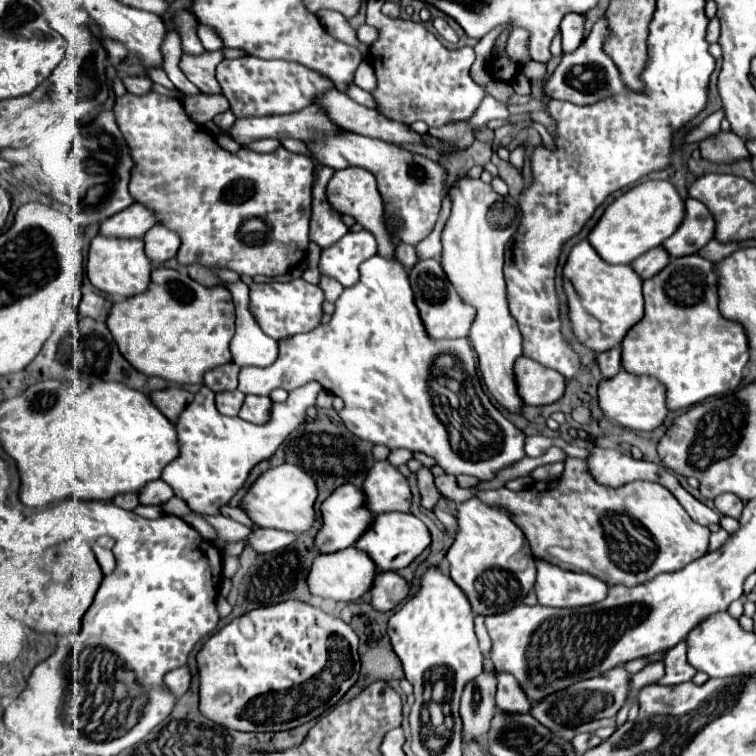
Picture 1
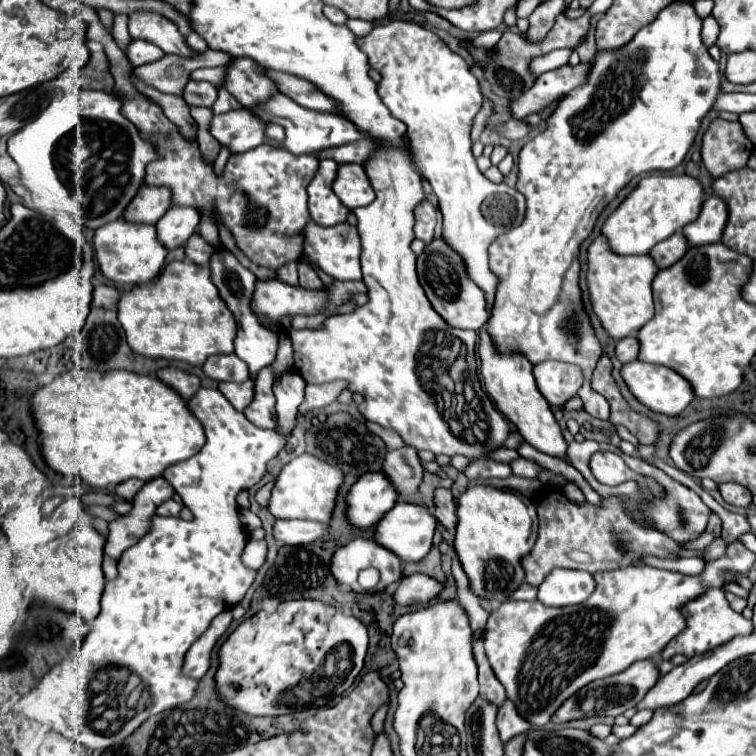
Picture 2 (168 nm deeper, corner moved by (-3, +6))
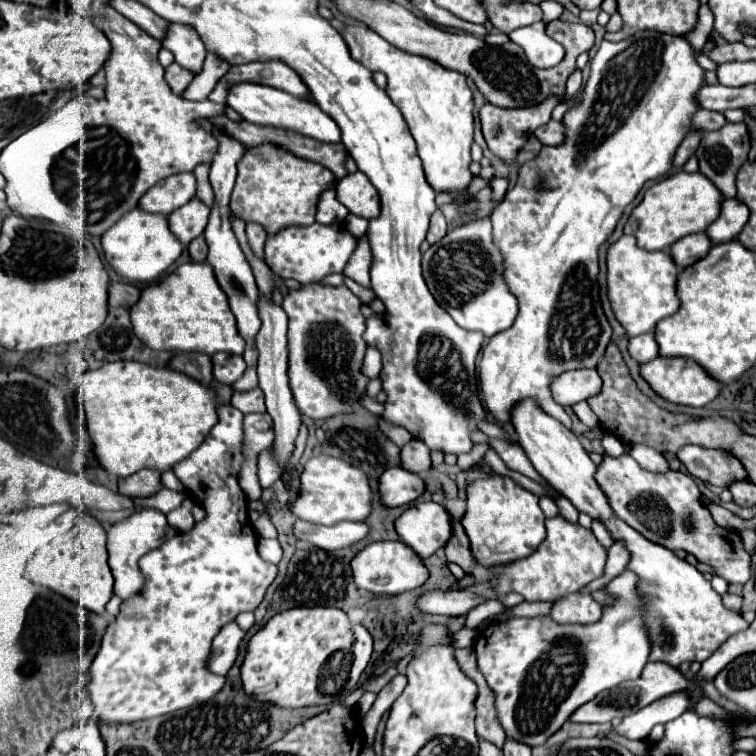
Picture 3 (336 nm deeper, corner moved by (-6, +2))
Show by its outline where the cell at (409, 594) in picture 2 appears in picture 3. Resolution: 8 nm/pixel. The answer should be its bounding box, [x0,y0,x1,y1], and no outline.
[417,589,483,615]

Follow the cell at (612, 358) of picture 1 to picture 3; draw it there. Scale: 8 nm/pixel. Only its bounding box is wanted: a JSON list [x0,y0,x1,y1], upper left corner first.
[629,333,659,363]

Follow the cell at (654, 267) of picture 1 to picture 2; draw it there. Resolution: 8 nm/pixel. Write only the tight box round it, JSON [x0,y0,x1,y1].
[650,233,690,269]

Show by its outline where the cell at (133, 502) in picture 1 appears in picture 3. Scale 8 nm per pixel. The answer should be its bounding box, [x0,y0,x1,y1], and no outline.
[119,469,159,497]

